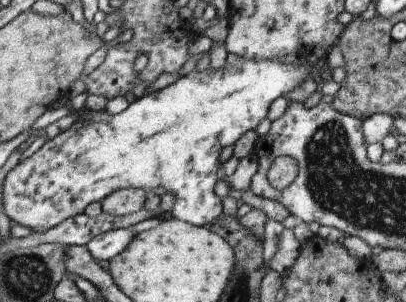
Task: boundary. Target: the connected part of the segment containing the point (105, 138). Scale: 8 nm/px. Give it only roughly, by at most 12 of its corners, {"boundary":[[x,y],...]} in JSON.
{"boundary":[[244,60],[117,114],[84,111],[26,160],[36,233],[114,190],[221,213],[218,154],[308,76]]}

